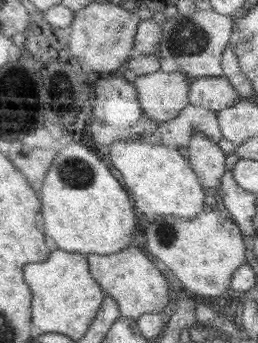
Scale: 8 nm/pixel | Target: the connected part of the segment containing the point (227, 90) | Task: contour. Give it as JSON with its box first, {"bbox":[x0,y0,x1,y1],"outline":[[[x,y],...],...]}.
{"bbox":[189,76,240,111],"outline":[[[224,76],[191,78],[189,83],[189,104],[194,106],[220,111],[230,108],[240,98],[239,92]]]}

